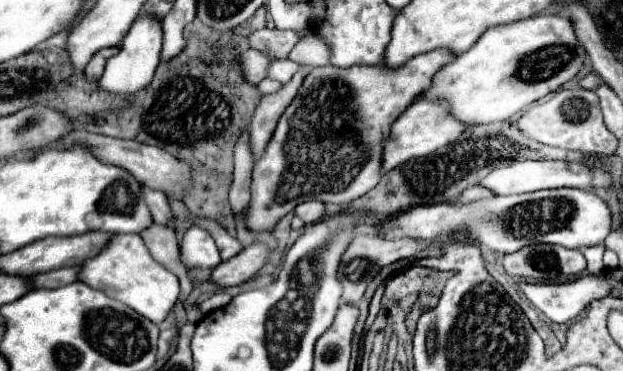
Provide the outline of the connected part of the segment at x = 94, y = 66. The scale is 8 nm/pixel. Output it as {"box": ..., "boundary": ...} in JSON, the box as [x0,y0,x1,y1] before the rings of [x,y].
{"box":[84,47,118,81],"boundary":[[[108,47],[108,49],[100,49],[92,61],[86,65],[84,69],[84,75],[86,75],[86,81],[98,81],[102,77],[102,71],[104,71],[104,65],[106,65],[106,59],[110,59],[112,55],[118,53],[118,47]]]}

